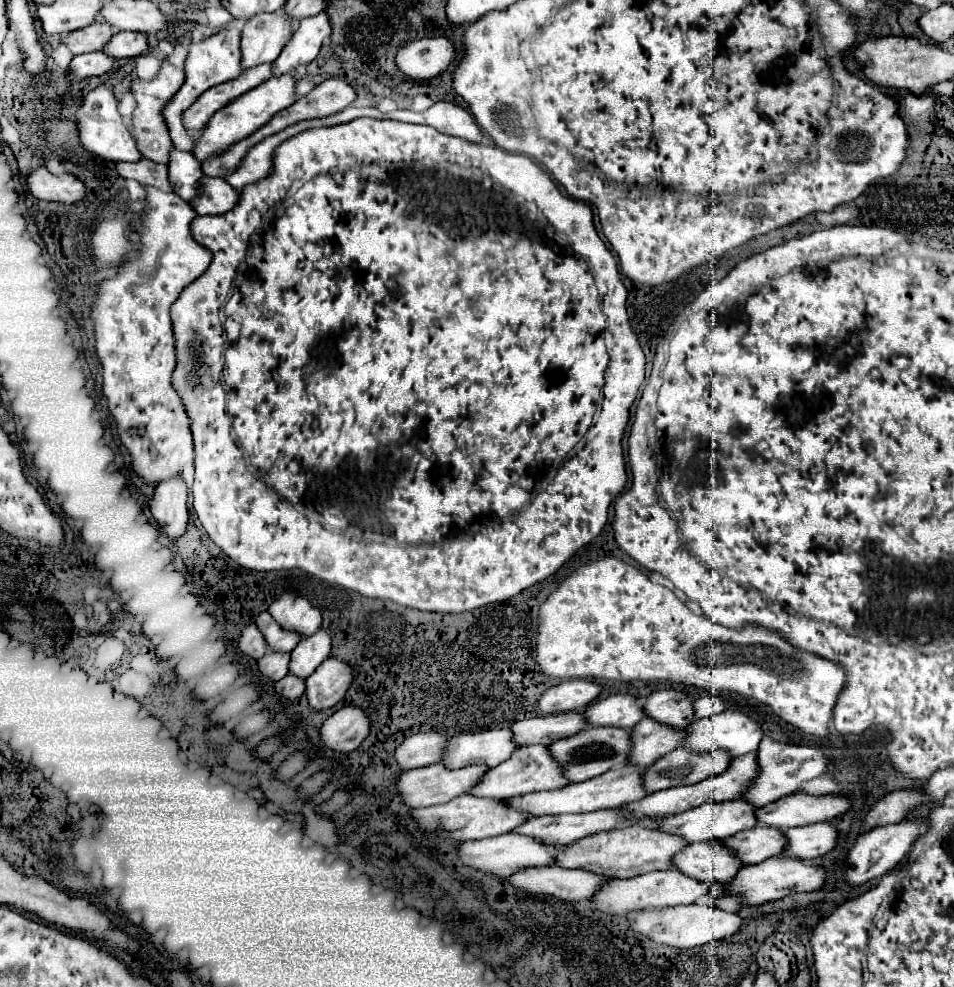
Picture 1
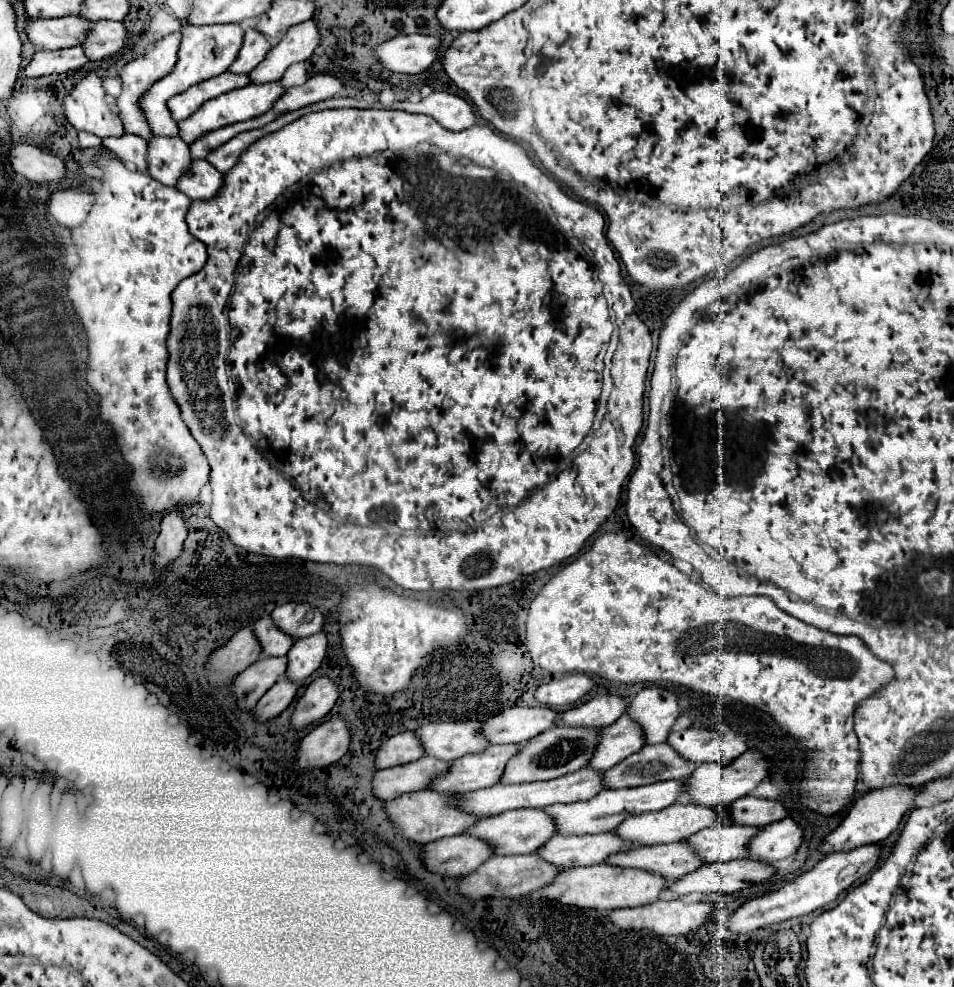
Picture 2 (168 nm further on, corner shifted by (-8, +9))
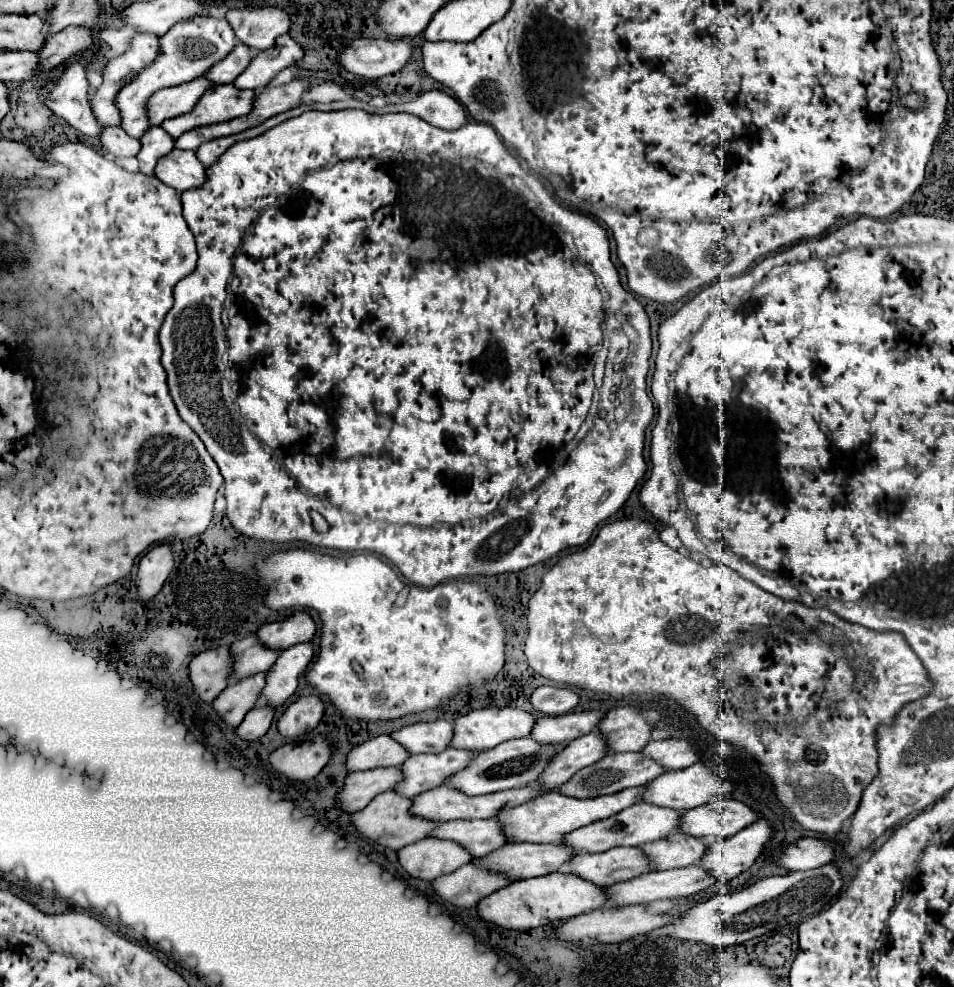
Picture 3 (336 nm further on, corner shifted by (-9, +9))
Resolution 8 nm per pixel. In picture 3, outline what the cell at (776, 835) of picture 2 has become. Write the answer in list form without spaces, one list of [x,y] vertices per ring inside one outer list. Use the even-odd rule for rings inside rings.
[[[760,819],[732,837],[718,839],[702,857],[700,865],[710,869],[720,879],[734,879],[752,867],[758,857],[766,855],[766,845],[770,843],[772,835],[772,823]]]

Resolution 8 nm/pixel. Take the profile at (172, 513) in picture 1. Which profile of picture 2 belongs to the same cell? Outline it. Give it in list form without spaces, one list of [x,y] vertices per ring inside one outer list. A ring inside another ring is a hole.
[[[167,513],[161,521],[161,533],[155,541],[153,563],[157,569],[173,563],[181,555],[185,537],[187,537],[187,527],[183,517],[179,513]]]

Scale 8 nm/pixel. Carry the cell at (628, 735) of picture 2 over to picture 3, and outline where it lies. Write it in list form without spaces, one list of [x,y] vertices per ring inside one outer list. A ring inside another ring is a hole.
[[[592,731],[576,741],[570,741],[548,765],[542,775],[542,785],[546,789],[554,789],[570,781],[580,769],[600,761],[608,755],[608,741],[600,731]]]

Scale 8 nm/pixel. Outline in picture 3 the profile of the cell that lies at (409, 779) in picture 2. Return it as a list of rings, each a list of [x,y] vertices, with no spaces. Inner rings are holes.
[[[384,767],[370,771],[356,771],[346,777],[344,789],[338,795],[342,809],[348,813],[364,809],[376,795],[394,789],[402,781],[400,767]]]

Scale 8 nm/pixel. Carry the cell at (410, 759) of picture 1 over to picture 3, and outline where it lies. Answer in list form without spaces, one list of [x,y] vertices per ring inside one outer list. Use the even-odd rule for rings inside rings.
[[[378,735],[354,747],[348,753],[346,767],[348,771],[368,771],[376,767],[402,765],[408,757],[410,753],[404,749],[404,745],[396,743],[396,739],[392,739],[390,735]]]

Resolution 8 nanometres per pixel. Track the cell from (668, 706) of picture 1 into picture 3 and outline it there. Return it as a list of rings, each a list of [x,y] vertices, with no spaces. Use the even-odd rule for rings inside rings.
[[[636,707],[610,709],[598,725],[600,733],[608,737],[608,751],[642,751],[652,733],[652,725],[644,719],[644,713]]]

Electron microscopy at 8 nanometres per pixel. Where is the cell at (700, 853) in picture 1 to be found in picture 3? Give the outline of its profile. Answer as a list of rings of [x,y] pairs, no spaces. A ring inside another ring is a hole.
[[[614,847],[594,855],[578,853],[562,867],[562,871],[576,873],[596,885],[614,885],[654,869],[642,849],[638,851],[638,847]]]

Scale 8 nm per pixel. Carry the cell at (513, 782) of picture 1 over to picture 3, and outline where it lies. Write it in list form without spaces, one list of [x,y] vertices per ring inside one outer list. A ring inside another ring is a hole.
[[[446,749],[436,755],[410,755],[404,761],[404,781],[396,785],[396,793],[404,797],[418,797],[426,789],[436,789],[448,783],[452,773],[460,773],[460,769],[468,767],[468,761],[476,757],[476,751],[464,749]]]

